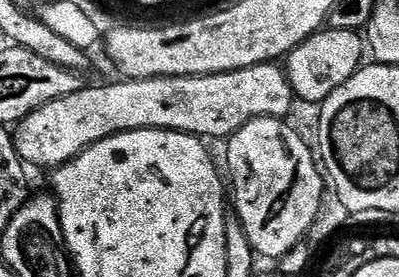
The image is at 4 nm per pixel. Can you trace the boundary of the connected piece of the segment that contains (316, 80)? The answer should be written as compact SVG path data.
M320 29L285 56L287 80L296 100L322 105L349 77L365 63L365 39L355 31Z

